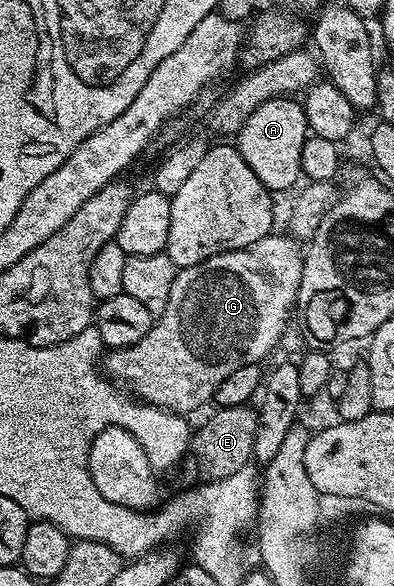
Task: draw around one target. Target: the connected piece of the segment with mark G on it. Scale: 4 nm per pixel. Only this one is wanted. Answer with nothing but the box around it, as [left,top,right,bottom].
[102,233,304,413]

